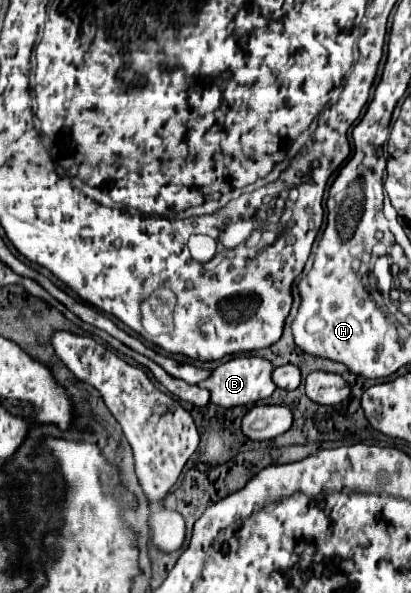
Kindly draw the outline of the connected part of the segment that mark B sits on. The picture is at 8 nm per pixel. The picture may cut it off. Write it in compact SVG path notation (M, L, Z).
M234 357L220 367L212 371L208 379L204 379L200 385L206 387L212 393L212 403L220 407L238 407L246 403L256 403L260 399L266 399L274 393L276 385L272 381L272 363L262 357Z

